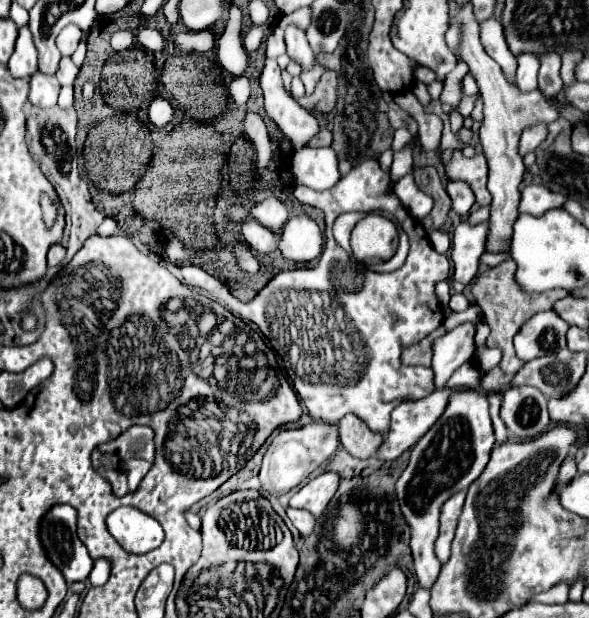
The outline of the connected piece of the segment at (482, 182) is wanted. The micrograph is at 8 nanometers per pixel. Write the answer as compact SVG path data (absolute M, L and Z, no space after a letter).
M454 151L448 163L448 181L464 181L470 185L474 199L480 207L490 203L490 193L486 189L486 157L482 153L474 155L472 159L466 159L460 151Z

